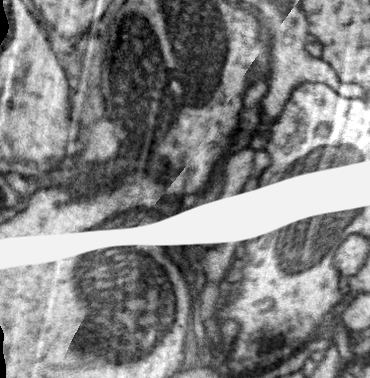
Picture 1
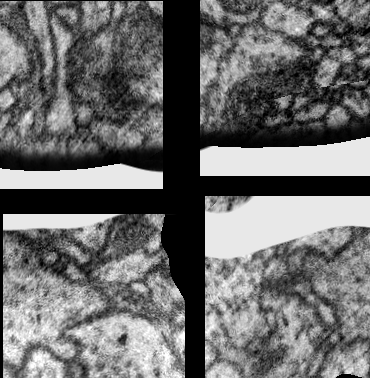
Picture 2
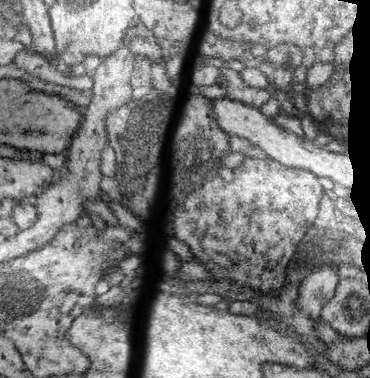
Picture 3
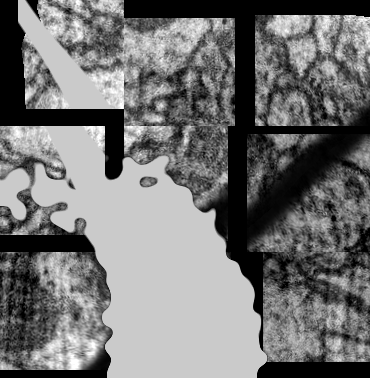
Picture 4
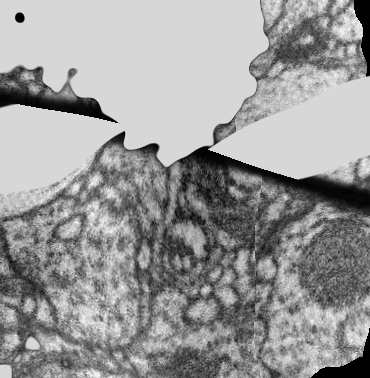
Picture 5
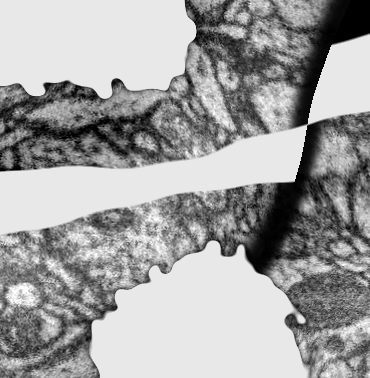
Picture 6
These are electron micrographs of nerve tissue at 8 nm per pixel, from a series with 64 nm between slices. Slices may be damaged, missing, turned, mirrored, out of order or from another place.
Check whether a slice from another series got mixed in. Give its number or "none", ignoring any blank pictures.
1

